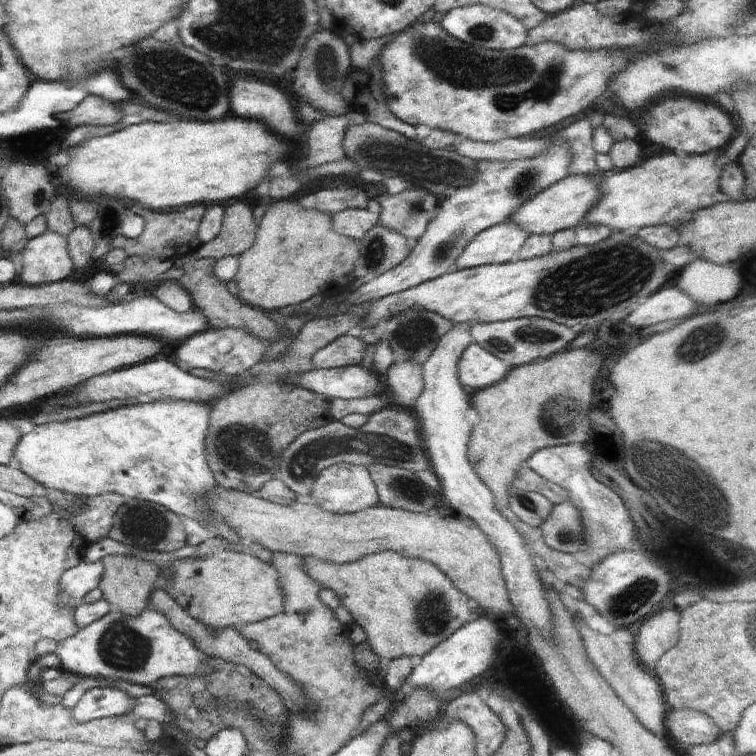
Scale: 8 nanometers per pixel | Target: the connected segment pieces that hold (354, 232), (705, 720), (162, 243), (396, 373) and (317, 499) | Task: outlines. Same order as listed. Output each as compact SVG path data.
M367 208L348 209L334 214L334 230L358 243L374 225L380 225L379 218Z
M668 707L663 723L668 736L689 747L708 744L720 736L720 728L706 714L694 709Z
M203 203L188 205L172 211L151 211L140 204L135 204L132 207L138 216L142 216L145 226L138 237L124 244L124 248L126 248L124 252L128 256L152 253L157 257L176 258L177 256L194 253L201 246L202 242L197 237L197 230L203 214L207 211L207 205Z
M412 359L392 363L385 372L386 391L396 400L396 406L412 410L423 389L421 366Z
M338 463L324 469L316 477L310 496L317 505L330 512L351 513L378 504L380 495L377 493L367 467L357 464Z

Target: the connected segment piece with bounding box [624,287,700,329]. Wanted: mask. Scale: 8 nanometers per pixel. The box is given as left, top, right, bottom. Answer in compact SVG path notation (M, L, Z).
M678 287L662 288L648 297L624 317L624 322L636 328L658 324L664 320L680 320L700 310L697 302Z

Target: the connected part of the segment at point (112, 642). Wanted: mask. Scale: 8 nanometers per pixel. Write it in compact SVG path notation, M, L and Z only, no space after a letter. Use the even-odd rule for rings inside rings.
M146 607L136 616L122 613L104 615L100 620L89 624L88 627L78 630L77 634L68 639L58 641L55 654L61 660L62 670L92 678L106 678L106 680L124 680L132 684L144 686L152 685L164 677L199 675L209 669L208 656L175 629L164 615L161 615L154 607Z

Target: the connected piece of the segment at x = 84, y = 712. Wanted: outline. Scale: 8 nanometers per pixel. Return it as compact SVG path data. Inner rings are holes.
M94 686L84 692L71 711L72 716L80 722L114 715L130 715L138 701L138 697L130 696L118 688Z

